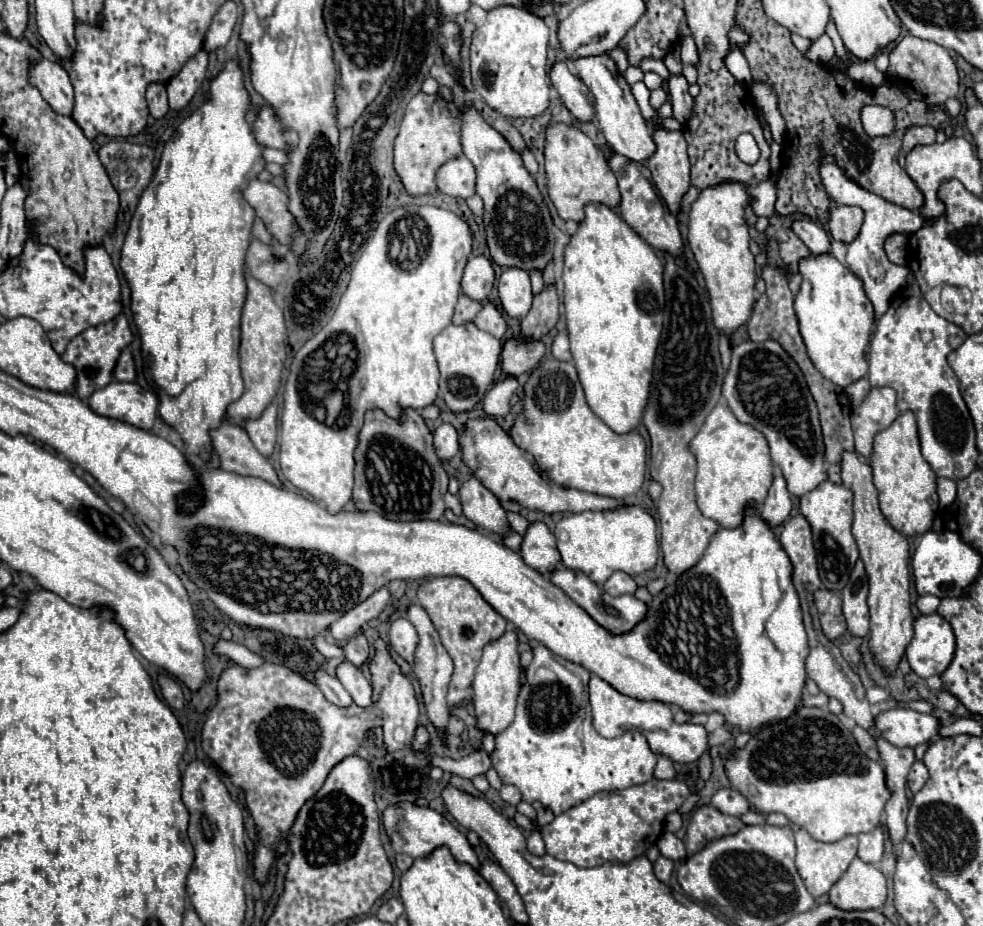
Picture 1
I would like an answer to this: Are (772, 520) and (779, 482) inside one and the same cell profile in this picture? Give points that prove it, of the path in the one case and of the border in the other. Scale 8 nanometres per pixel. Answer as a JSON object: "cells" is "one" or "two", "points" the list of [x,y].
{"cells":"one","points":[[778,513]]}

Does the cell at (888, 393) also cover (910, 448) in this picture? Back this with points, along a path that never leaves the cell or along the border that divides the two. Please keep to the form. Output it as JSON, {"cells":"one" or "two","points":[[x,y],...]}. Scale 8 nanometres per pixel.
{"cells":"two","points":[[869,462],[874,451],[876,436],[882,430],[891,426],[894,420],[898,418],[899,413]]}

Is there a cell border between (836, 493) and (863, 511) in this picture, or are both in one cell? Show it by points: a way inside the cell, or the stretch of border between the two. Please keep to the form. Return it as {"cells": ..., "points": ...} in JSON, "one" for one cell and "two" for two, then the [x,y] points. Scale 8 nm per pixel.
{"cells":"two","points":[[842,483],[854,493],[851,531],[859,548],[859,559]]}

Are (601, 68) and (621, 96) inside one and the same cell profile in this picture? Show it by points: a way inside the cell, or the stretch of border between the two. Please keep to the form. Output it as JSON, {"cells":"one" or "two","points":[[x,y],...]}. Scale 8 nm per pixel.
{"cells":"one","points":[[607,82]]}

